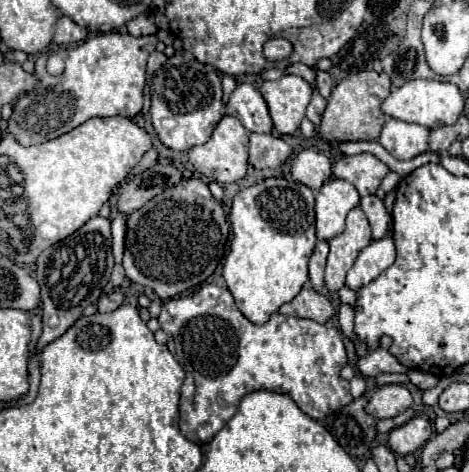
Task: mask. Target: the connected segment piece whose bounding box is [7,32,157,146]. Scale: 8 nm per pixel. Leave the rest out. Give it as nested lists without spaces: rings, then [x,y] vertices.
[[[109,32],[87,38],[79,46],[59,48],[57,54],[63,54],[65,60],[63,80],[43,70],[41,54],[35,62],[35,88],[19,96],[13,104],[13,114],[7,120],[9,134],[19,140],[19,144],[31,146],[55,140],[95,116],[135,118],[143,108],[145,66],[149,54],[155,50],[155,44],[155,36],[135,38],[131,34]]]

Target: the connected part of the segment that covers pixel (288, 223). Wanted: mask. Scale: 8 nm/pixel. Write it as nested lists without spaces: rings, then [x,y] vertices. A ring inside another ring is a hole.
[[[267,178],[235,194],[229,220],[233,242],[223,278],[237,308],[253,324],[265,324],[271,314],[299,294],[307,280],[307,262],[317,244],[315,194],[305,184]]]

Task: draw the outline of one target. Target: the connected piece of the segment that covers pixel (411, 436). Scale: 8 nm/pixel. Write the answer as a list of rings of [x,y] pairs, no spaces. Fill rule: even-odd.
[[[415,416],[407,424],[391,430],[387,444],[391,452],[399,456],[407,456],[413,454],[417,448],[421,448],[431,438],[431,434],[433,434],[431,422],[423,416]]]

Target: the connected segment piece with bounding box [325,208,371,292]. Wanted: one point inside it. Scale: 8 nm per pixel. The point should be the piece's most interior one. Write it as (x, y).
(344, 248)

